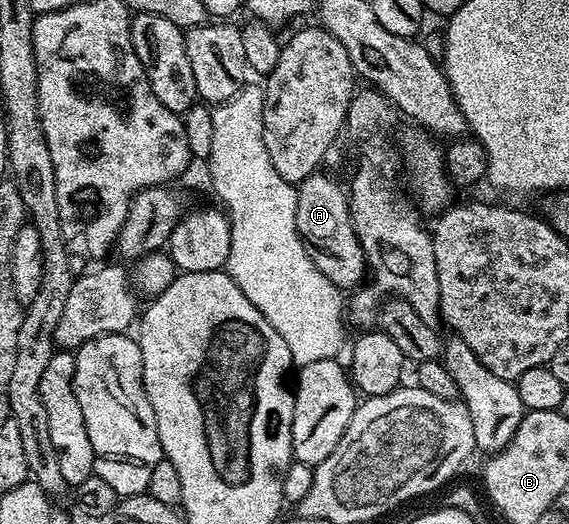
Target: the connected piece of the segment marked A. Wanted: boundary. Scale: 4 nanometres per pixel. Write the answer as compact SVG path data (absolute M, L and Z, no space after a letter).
M322 170L314 172L297 185L296 230L306 243L308 254L320 274L324 274L324 278L331 280L340 289L354 290L363 283L362 275L367 275L366 255L352 226L347 189L343 185L341 188L324 173Z

